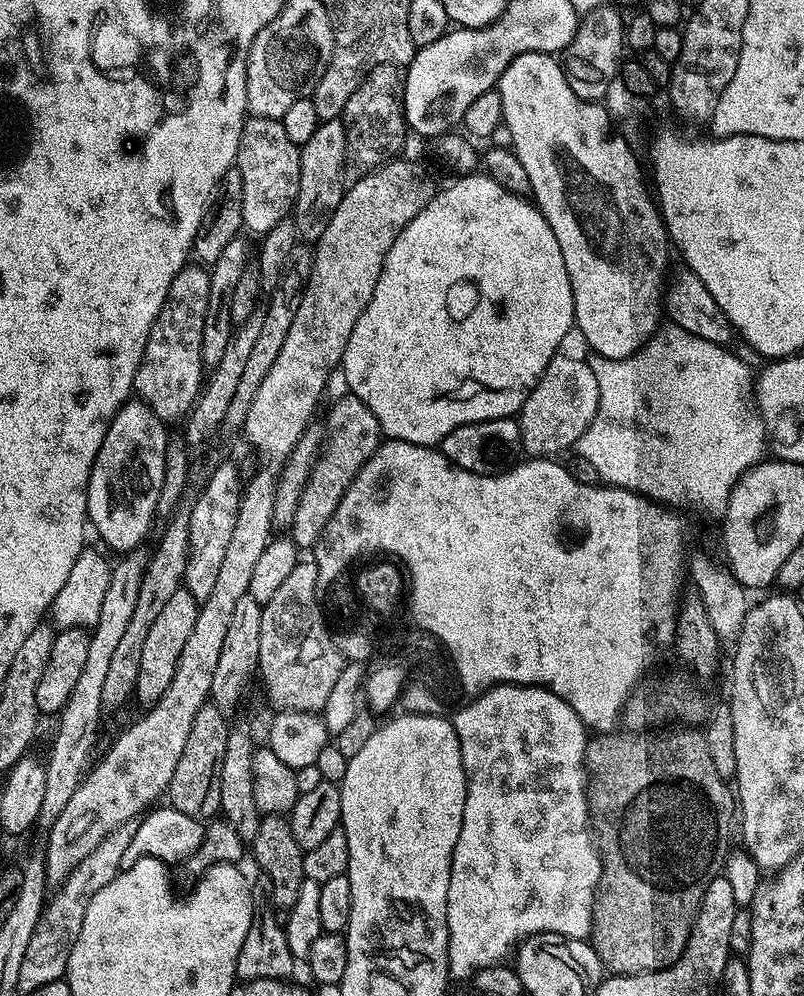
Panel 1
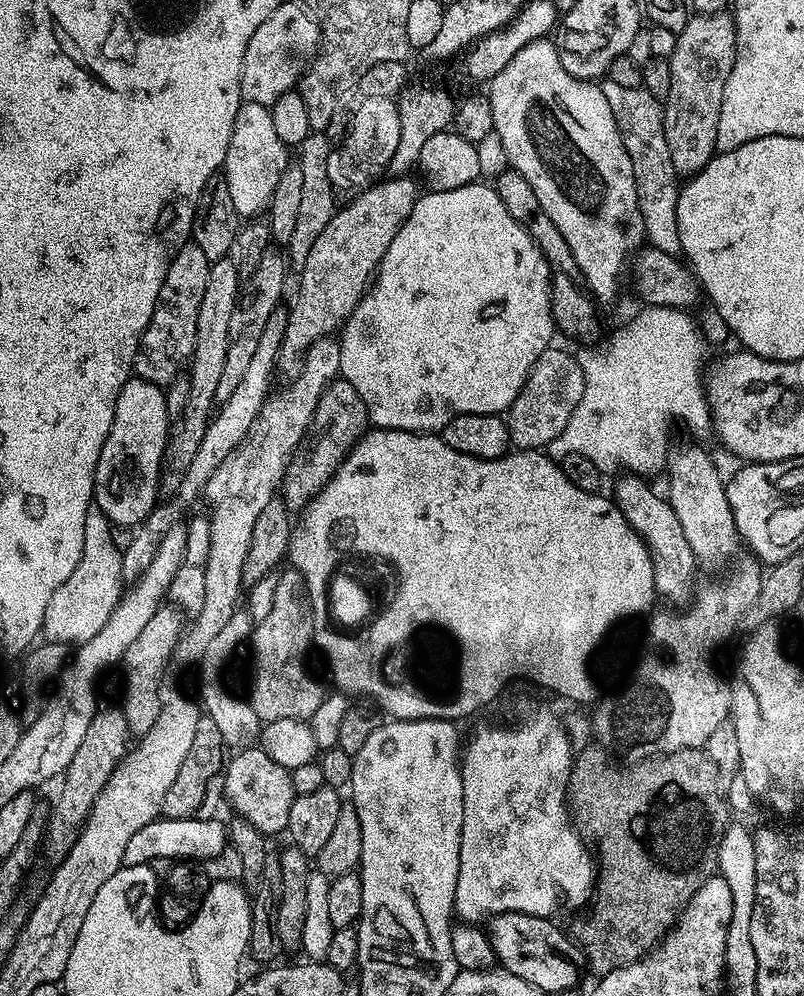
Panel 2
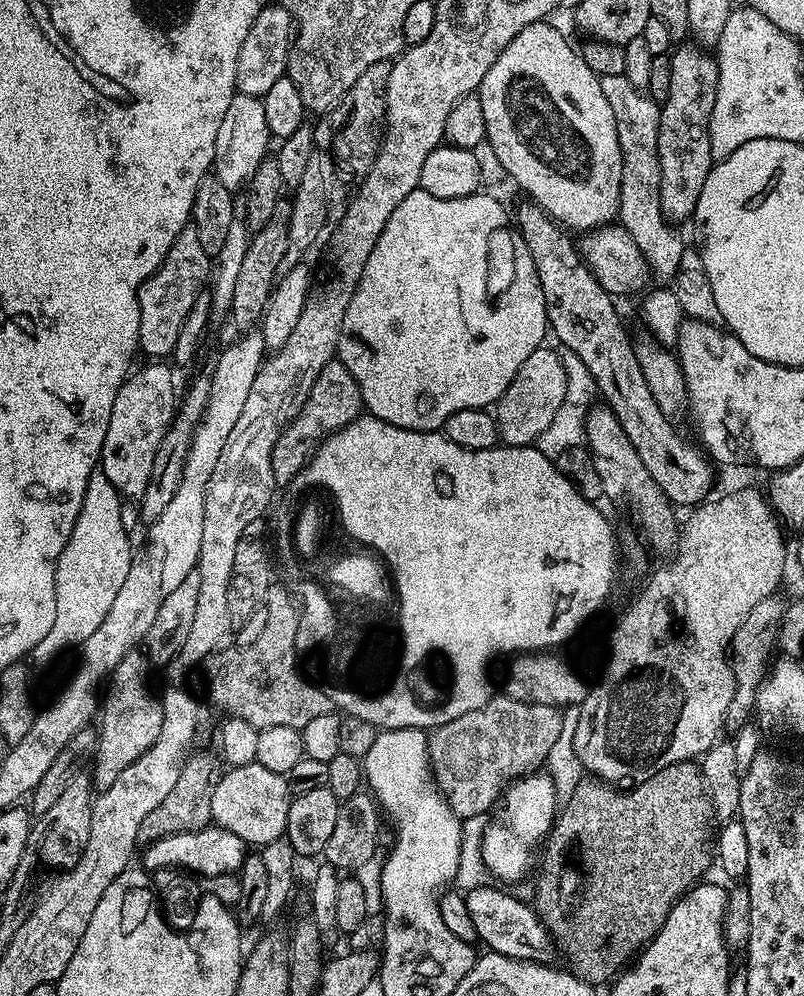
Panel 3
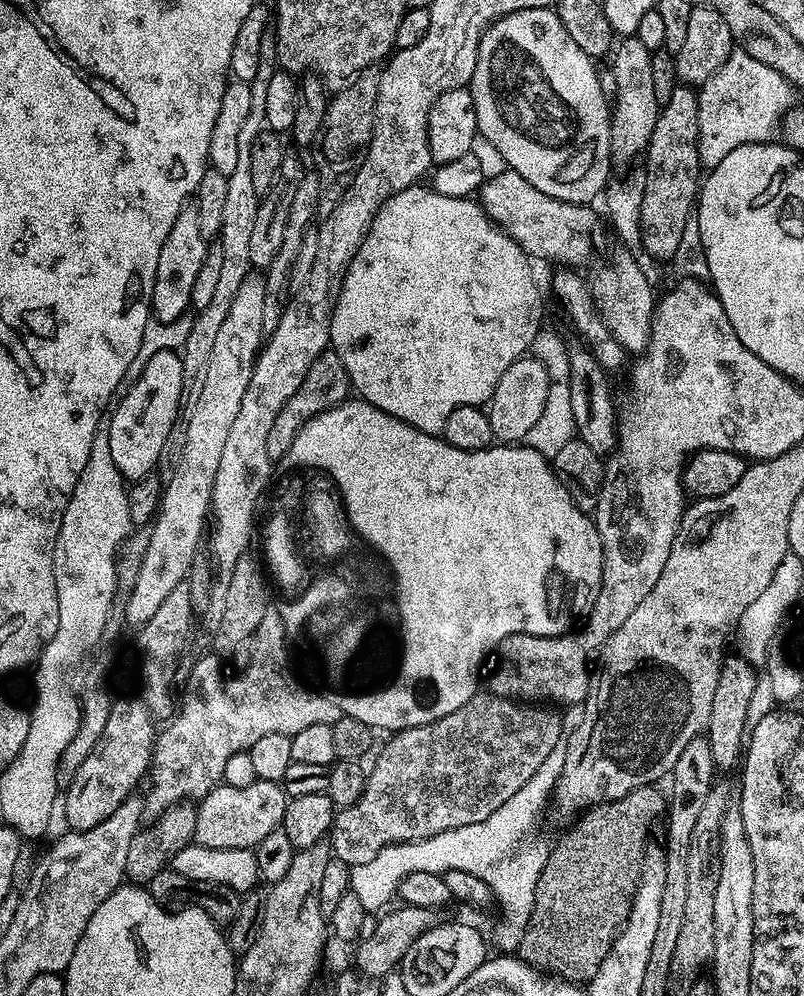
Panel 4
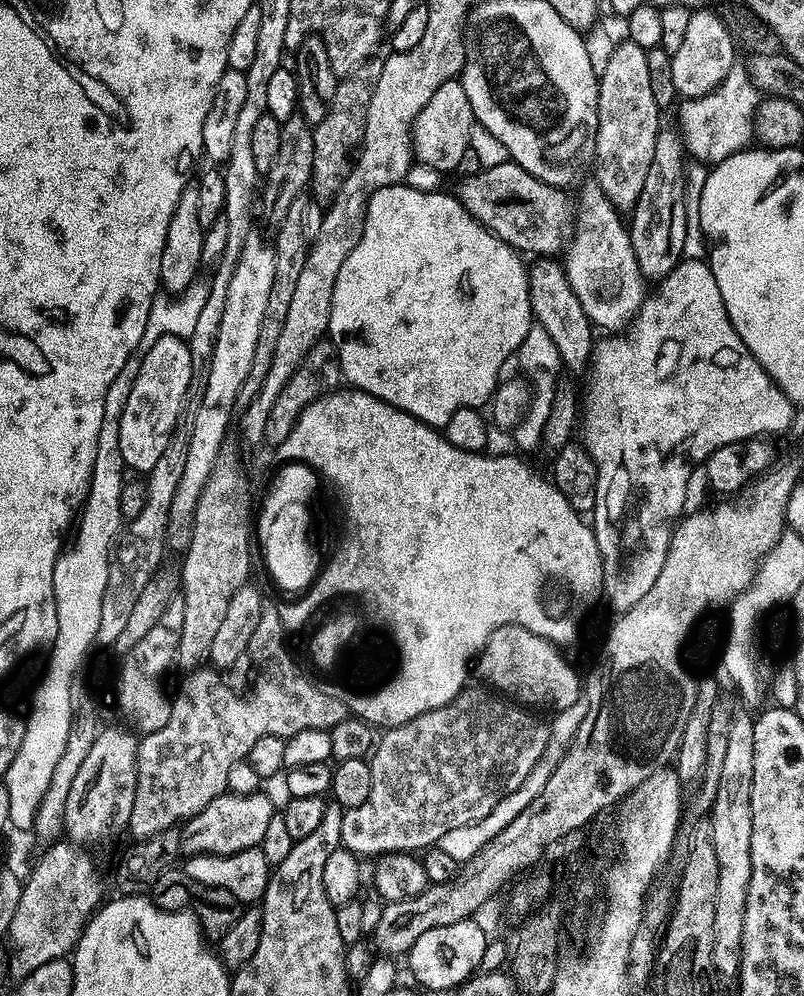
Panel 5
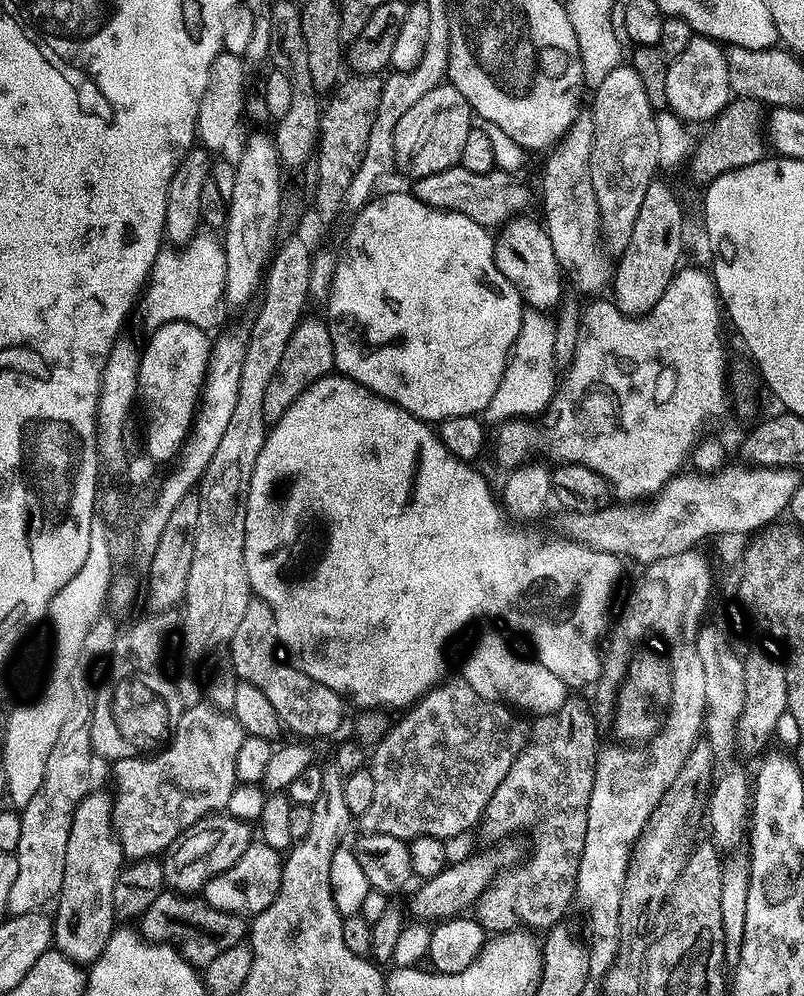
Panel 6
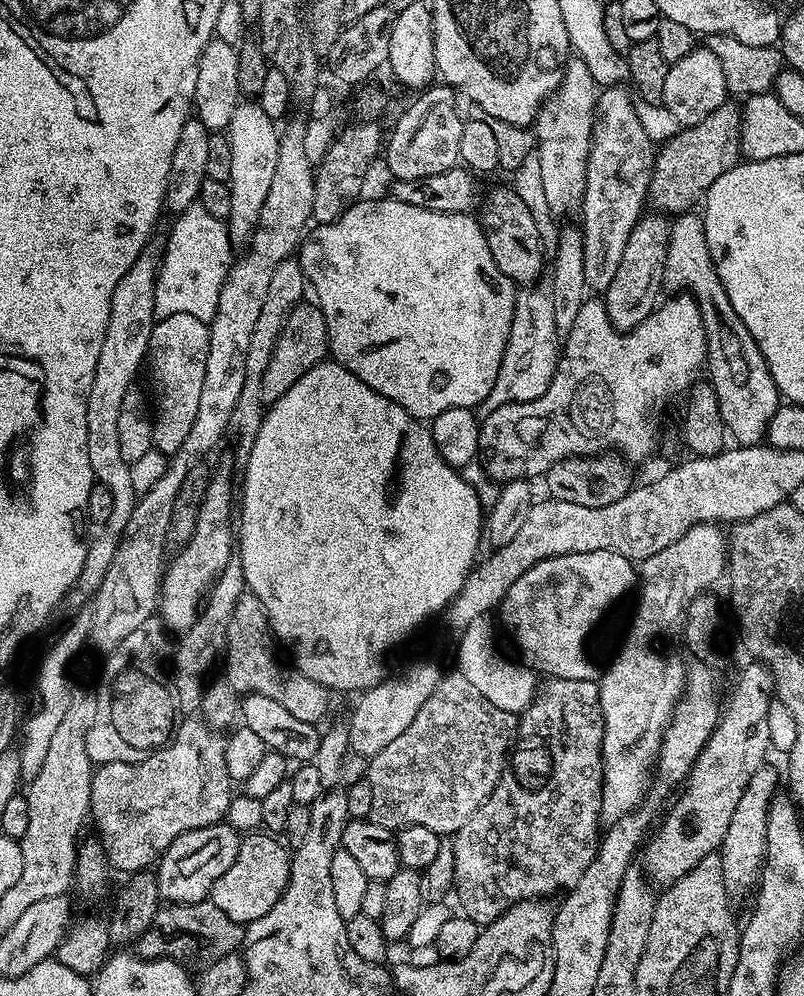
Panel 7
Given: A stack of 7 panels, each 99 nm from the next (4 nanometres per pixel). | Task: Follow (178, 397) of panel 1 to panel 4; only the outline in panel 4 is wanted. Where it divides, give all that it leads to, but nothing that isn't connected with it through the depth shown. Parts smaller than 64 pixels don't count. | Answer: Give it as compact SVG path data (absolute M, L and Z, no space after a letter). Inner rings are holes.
M189 202L174 218L166 242L162 242L162 254L158 254L158 270L152 287L152 316L161 324L173 324L185 315L191 305L191 290L194 278L206 259L209 241L202 238L202 225L198 223L198 210L195 203Z

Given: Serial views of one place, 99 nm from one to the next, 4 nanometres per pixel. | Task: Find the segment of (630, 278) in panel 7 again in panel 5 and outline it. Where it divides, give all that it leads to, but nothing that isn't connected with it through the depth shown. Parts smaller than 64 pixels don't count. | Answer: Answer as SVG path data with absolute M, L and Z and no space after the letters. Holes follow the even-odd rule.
M661 130L657 134L654 158L647 171L646 182L630 211L628 229L635 260L644 278L658 282L683 259L686 234L686 202L683 200L686 153L684 142L675 131Z

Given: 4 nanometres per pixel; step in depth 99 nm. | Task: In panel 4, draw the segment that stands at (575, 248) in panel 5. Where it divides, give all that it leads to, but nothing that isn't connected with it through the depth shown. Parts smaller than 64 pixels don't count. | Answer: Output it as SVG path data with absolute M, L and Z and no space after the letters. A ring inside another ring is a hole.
M620 250L616 260L610 261L605 268L598 269L590 276L590 287L596 309L602 314L610 334L614 334L616 341L624 347L625 353L645 352L650 342L652 314L656 310L658 296L652 293L654 285L642 274L636 256L631 251Z

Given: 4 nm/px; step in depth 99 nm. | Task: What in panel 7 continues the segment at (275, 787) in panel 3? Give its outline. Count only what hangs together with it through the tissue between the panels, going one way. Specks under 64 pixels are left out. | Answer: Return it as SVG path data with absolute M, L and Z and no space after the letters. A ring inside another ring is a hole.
M226 822L202 826L174 838L154 868L161 901L193 904L209 899L214 882L218 882L218 878L230 870L234 858L238 858L241 839L241 833Z

